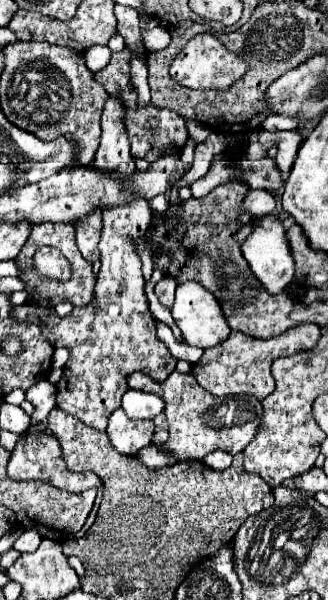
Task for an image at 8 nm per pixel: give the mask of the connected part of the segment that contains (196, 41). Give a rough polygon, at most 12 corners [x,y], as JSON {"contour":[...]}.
{"contour":[[208,33],[170,67],[190,89],[228,89],[244,61]]}

